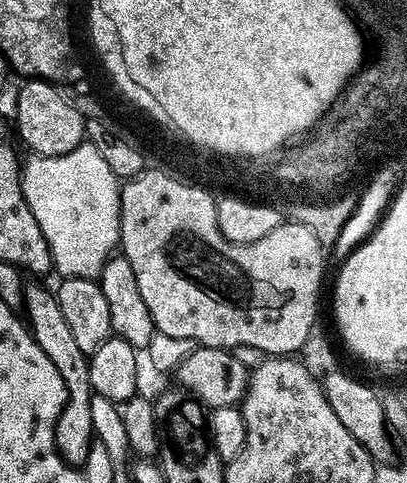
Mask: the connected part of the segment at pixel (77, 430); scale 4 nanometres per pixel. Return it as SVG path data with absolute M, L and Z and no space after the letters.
M28 281L23 288L25 322L31 331L33 340L41 348L41 352L45 352L45 356L49 356L49 360L53 360L57 372L61 372L61 380L65 380L65 388L67 389L67 403L61 416L57 416L57 424L55 425L55 447L64 462L82 464L89 456L93 445L91 437L95 434L95 410L91 407L93 391L89 384L89 355L81 352L81 348L77 348L77 343L73 341L73 332L69 332L69 324L65 324L65 316L61 316L61 304L57 304L54 293L50 289L47 291L45 287L38 286L35 282L38 281Z

